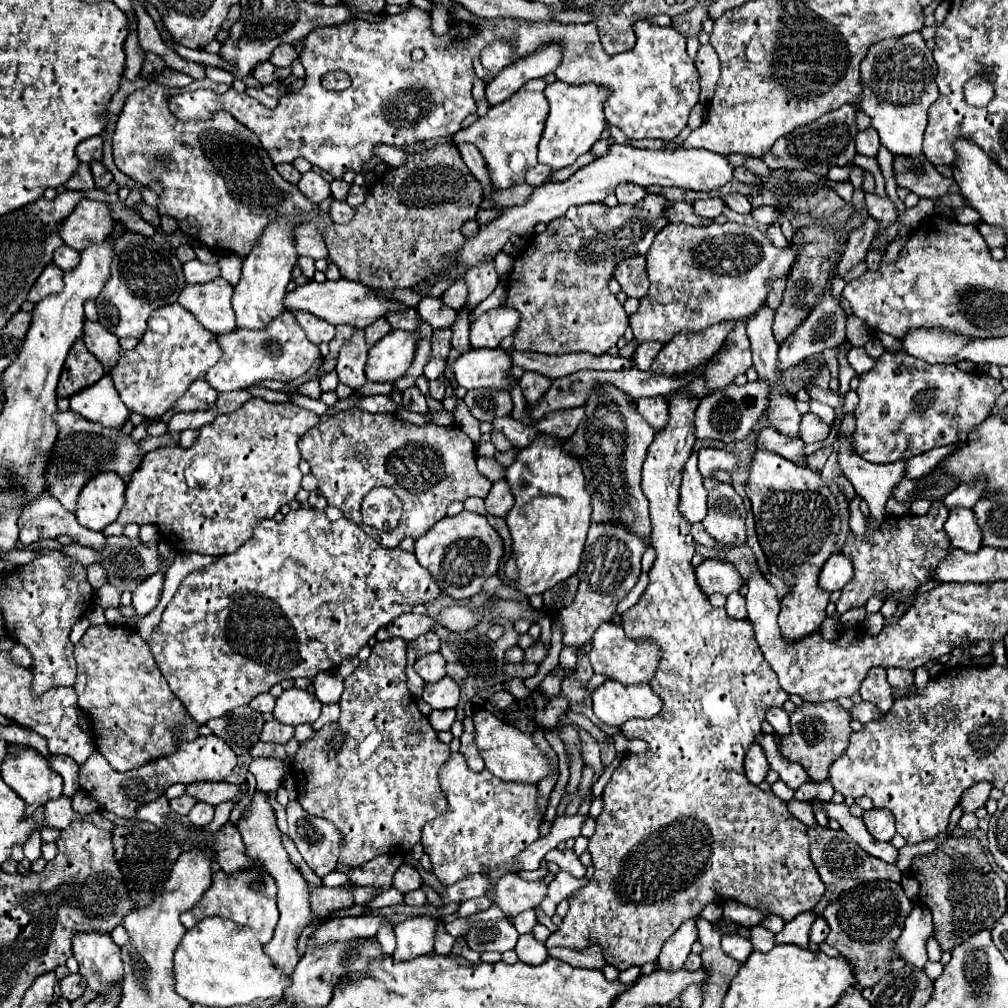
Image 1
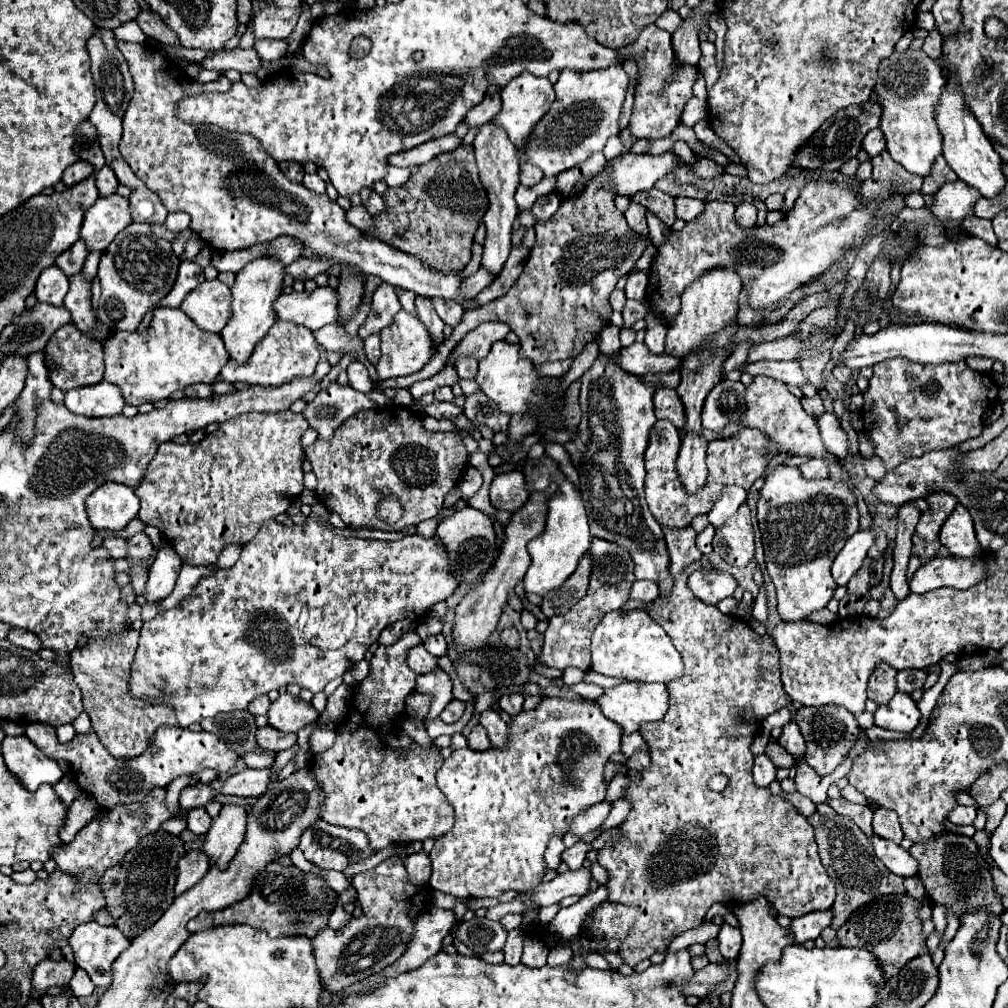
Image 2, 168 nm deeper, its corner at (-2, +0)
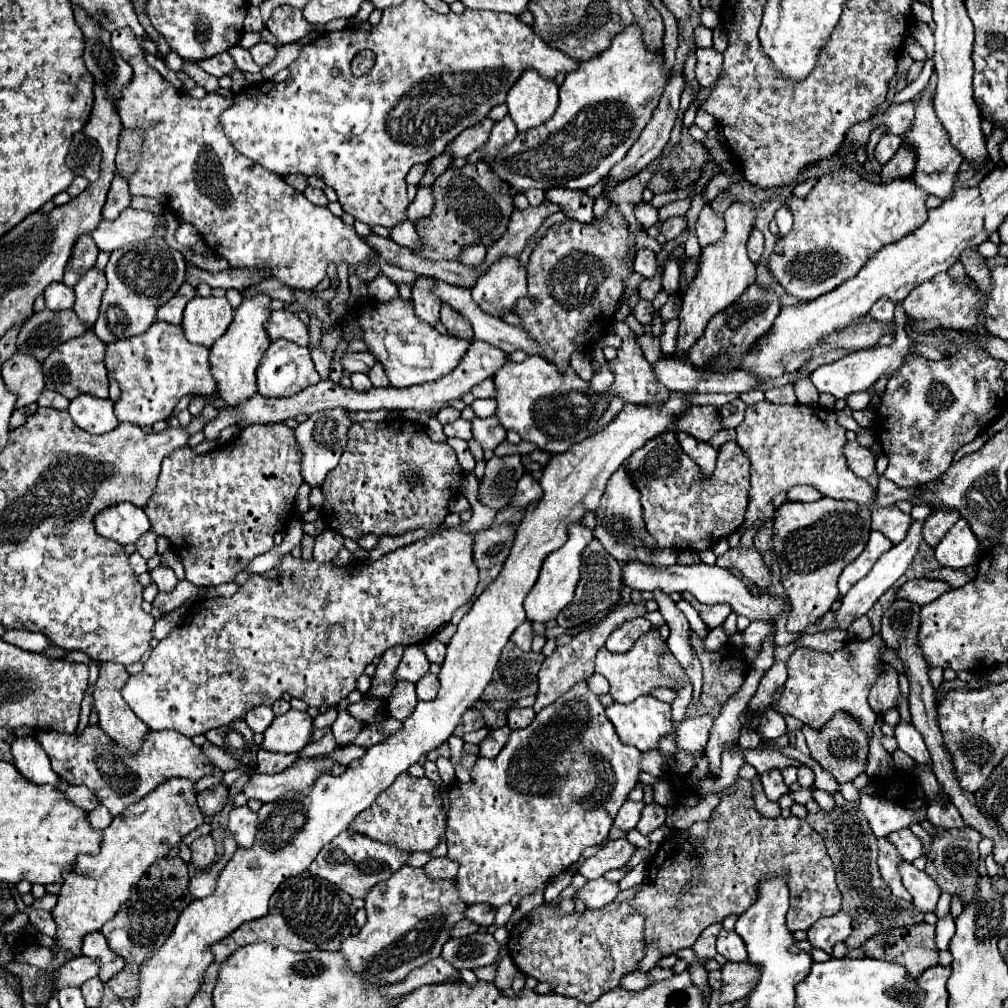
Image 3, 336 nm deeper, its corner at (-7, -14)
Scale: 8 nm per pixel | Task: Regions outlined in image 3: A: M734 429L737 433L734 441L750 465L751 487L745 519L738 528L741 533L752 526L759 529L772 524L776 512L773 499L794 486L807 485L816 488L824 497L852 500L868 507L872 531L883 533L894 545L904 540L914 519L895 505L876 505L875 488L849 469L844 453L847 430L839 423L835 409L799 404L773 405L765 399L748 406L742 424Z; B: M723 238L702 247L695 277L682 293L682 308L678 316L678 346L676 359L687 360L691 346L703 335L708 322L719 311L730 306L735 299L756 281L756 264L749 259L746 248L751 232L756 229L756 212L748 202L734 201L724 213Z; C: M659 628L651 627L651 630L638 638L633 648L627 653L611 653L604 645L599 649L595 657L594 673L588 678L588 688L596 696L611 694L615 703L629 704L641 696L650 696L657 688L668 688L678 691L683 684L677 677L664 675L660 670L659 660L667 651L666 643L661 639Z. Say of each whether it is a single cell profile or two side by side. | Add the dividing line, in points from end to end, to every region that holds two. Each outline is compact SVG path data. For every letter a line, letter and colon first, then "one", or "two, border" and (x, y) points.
A: one
B: one
C: two, border (594, 673), (601, 674), (607, 680), (609, 685), (608, 693)

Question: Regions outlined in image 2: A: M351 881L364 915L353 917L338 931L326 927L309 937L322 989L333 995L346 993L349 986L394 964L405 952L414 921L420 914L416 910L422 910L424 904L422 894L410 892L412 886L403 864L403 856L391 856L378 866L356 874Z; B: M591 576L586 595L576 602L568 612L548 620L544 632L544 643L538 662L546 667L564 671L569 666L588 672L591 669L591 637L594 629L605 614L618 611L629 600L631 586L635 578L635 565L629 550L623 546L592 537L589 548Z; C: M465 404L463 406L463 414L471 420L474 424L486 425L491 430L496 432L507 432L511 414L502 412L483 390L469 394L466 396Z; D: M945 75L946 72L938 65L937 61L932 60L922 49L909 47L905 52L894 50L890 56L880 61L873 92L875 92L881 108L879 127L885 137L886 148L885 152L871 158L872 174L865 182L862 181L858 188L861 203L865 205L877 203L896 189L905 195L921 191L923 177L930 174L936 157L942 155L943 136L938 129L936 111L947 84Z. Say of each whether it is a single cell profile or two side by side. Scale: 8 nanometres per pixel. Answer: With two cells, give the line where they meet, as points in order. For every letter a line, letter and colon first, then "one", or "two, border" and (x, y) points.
A: one
B: one
C: one
D: two, border (886, 150), (892, 158), (908, 171), (922, 177)

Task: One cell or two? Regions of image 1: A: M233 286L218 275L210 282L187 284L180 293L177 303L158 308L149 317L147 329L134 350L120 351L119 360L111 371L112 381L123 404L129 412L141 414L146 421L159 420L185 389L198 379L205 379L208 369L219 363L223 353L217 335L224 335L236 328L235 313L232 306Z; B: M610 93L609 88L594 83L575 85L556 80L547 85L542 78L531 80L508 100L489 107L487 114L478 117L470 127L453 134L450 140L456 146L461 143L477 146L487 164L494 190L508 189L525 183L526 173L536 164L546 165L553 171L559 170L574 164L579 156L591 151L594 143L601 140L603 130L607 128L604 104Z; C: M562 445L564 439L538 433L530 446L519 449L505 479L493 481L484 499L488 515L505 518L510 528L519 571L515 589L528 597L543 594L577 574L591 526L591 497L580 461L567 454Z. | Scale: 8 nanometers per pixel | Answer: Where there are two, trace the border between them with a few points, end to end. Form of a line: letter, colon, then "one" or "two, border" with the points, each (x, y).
A: two, border (177, 303), (189, 311), (202, 326), (216, 335)
B: two, border (547, 85), (544, 95), (548, 102), (548, 112), (536, 146), (536, 159), (539, 162)
C: two, border (505, 478), (510, 486), (514, 500), (513, 506), (505, 517)

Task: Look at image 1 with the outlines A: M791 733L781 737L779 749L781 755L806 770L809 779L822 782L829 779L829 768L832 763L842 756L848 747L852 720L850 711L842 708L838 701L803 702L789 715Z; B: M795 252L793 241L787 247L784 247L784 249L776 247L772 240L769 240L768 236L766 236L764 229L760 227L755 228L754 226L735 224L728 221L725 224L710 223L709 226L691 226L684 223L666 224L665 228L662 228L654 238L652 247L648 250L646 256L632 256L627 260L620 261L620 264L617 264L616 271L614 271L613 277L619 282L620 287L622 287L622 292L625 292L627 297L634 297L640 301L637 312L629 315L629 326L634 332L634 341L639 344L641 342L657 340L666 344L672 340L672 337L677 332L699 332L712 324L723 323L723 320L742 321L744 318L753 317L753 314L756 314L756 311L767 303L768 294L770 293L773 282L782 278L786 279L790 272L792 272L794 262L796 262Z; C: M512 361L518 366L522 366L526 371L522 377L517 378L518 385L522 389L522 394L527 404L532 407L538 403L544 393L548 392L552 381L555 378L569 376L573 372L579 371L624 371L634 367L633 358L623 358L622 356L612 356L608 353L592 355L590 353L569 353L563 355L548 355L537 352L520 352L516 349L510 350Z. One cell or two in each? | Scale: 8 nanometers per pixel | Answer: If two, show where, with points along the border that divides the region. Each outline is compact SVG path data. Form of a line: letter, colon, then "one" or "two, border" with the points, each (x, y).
A: one
B: two, border (645, 256), (645, 272), (649, 285), (647, 293), (638, 298)
C: two, border (526, 371), (532, 370), (542, 373), (552, 380)

